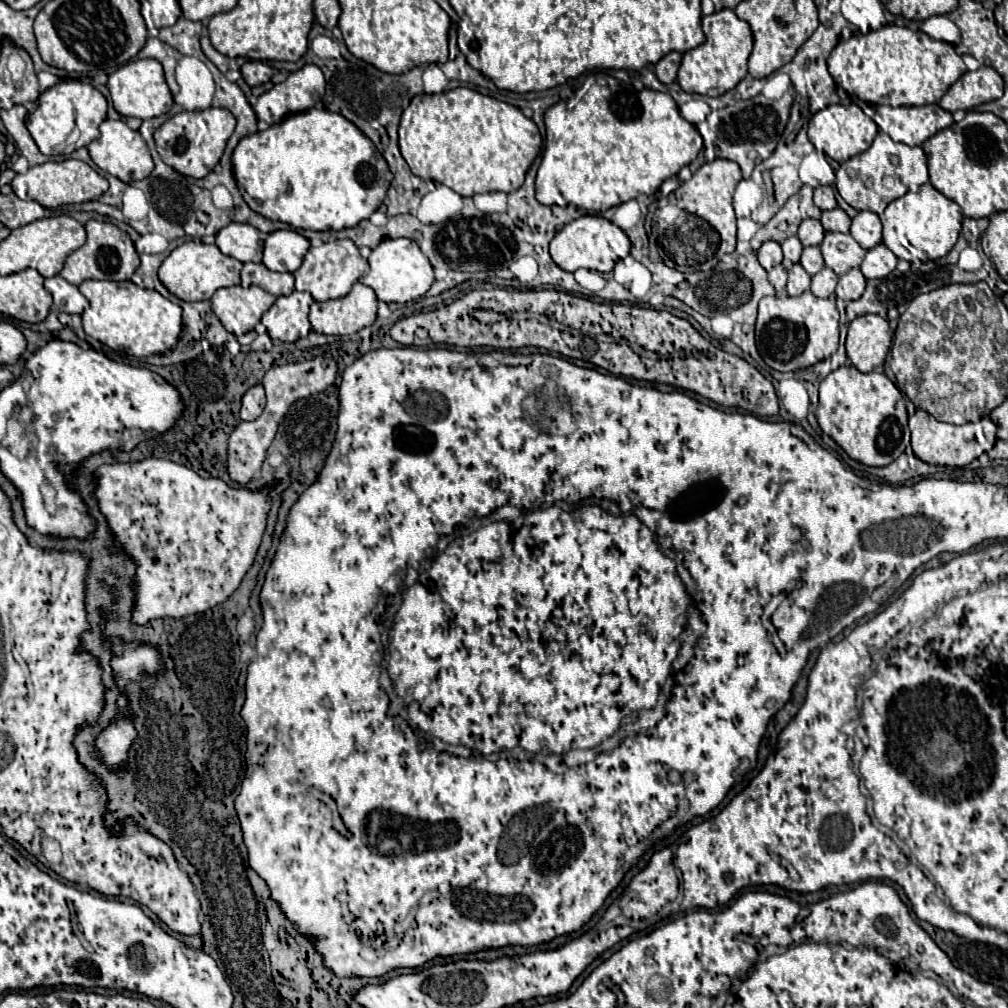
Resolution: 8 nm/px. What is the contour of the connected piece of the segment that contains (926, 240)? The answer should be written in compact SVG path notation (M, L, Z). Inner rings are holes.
M931 184L917 186L909 190L905 196L893 200L883 212L883 244L901 260L911 262L911 248L917 248L925 258L935 260L945 256L957 242L961 232L961 208L937 192Z

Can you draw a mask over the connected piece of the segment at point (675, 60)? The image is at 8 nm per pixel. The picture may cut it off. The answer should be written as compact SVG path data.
M669 52L667 56L663 56L663 58L655 64L655 74L659 76L659 80L661 80L663 84L671 84L671 82L675 82L679 64L681 64L681 54L679 54L679 52Z

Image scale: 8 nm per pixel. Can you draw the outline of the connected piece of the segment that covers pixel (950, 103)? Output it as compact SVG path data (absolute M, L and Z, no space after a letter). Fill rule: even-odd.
M981 66L975 72L965 72L941 98L939 106L947 112L971 110L983 102L1003 96L1003 78L991 68Z

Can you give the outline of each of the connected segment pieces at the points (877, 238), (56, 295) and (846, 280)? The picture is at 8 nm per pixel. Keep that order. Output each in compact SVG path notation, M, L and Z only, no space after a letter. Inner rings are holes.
M857 212L851 222L851 236L861 248L869 250L881 242L881 222L875 212Z
M53 276L45 280L45 288L51 292L53 296L53 304L57 306L59 312L67 312L67 314L81 314L87 308L87 298L79 292L77 286L69 284L67 280L63 280L61 276Z
M853 268L839 278L835 294L841 300L857 300L861 298L863 290L865 290L865 276L861 274L859 268Z

